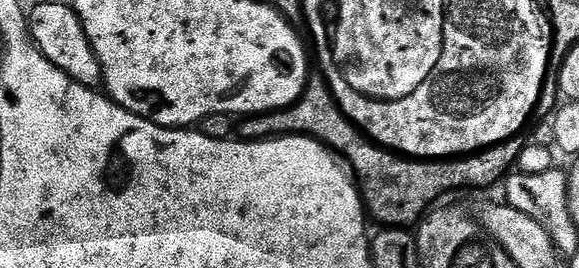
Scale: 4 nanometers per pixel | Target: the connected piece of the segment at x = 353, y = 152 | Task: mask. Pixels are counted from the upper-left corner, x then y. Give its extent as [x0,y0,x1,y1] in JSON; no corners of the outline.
[237,74,525,229]

